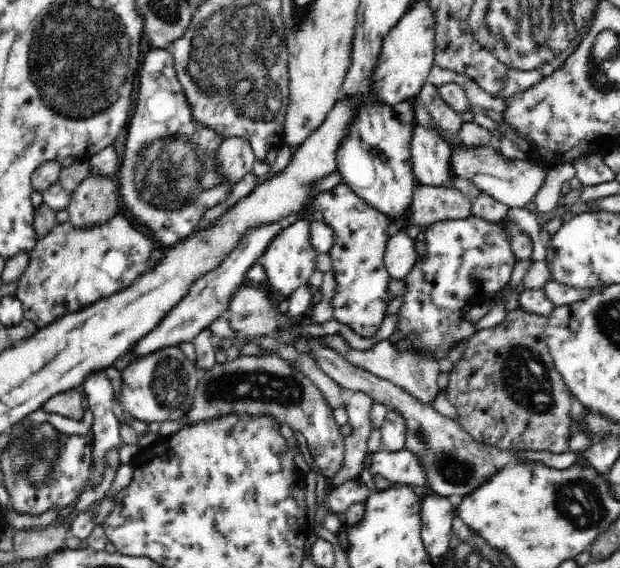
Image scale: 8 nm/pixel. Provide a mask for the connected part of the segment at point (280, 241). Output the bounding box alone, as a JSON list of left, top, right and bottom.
[262,219,316,297]

